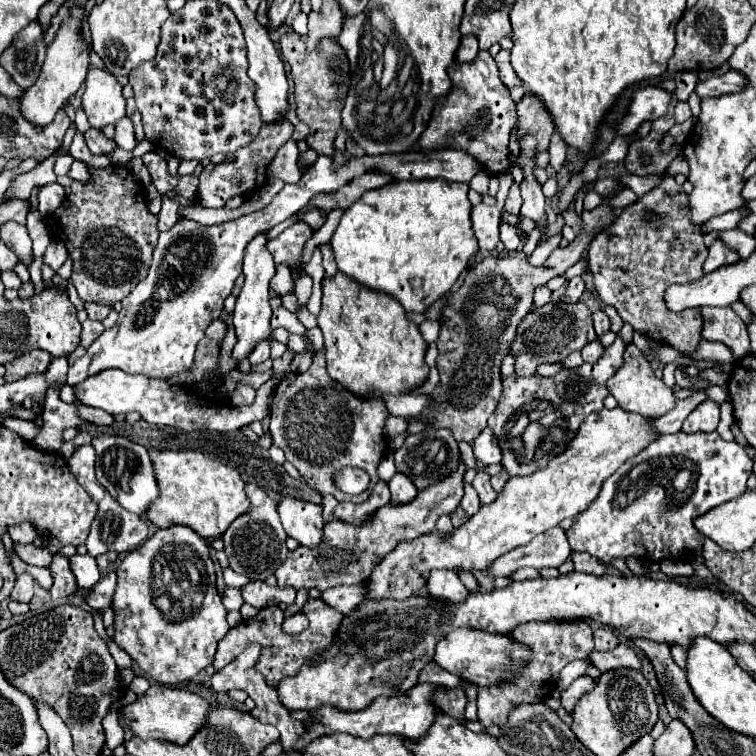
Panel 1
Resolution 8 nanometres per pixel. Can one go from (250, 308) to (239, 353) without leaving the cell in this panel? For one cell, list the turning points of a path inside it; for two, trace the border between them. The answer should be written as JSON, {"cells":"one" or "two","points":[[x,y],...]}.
{"cells":"one","points":[[243,348]]}

